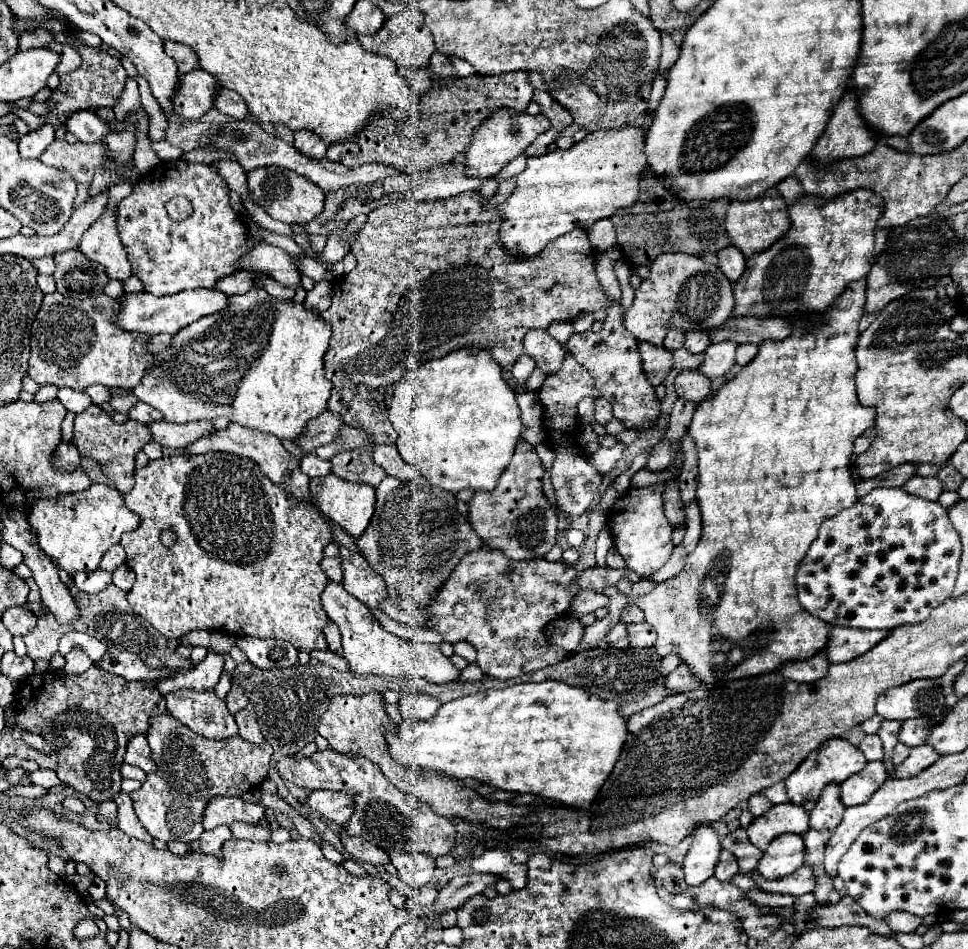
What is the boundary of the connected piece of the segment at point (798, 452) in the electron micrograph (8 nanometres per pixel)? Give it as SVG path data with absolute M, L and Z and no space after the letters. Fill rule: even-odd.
M858 279L850 283L850 287L836 299L836 309L828 309L820 315L812 315L810 321L814 327L810 331L804 331L800 325L792 329L792 335L784 341L766 341L760 345L760 351L752 363L742 367L742 371L726 381L718 393L714 393L714 399L710 403L700 403L694 411L692 423L688 427L688 433L692 441L696 443L696 453L698 453L698 489L696 489L696 499L700 503L702 511L702 537L696 545L696 549L688 555L686 565L682 573L676 577L658 583L654 591L640 595L640 597L628 597L620 593L616 587L608 587L600 591L610 599L608 605L608 615L604 619L596 619L590 627L586 627L584 633L584 647L598 647L600 641L606 637L606 633L618 623L618 615L626 605L636 605L644 613L644 621L650 623L658 639L654 643L654 649L660 659L664 659L670 653L676 653L680 657L680 663L684 663L690 673L700 679L702 685L714 685L716 681L734 681L734 679L744 679L744 677L756 677L756 675L766 675L770 671L778 671L786 661L804 661L814 657L816 653L826 649L828 637L830 637L830 625L818 617L812 617L800 603L798 603L798 589L796 589L796 571L802 559L806 557L806 551L810 549L812 541L818 537L818 529L824 519L836 517L842 509L852 507L858 497L856 497L856 483L850 471L850 455L854 449L856 437L860 437L866 429L874 425L874 409L862 407L856 399L856 389L854 389L854 375L856 375L856 341L858 341L858 321L864 315L864 295L866 295L866 279Z

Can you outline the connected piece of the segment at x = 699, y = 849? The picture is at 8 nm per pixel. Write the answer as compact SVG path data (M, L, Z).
M702 827L694 833L694 841L682 863L688 885L700 885L694 881L700 881L704 877L710 879L714 875L714 867L718 865L720 849L722 847L720 847L718 833L712 827L706 827L706 829Z

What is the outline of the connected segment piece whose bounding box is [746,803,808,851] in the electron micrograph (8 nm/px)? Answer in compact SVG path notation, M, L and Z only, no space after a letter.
M794 803L772 805L766 815L756 817L746 829L748 839L764 851L772 839L784 833L806 833L808 831L808 813Z

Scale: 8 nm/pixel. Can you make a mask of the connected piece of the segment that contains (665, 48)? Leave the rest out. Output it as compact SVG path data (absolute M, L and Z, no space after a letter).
M662 35L662 57L660 57L660 65L658 65L658 73L668 71L674 61L678 59L678 47L674 45L674 41L670 39L670 35Z

